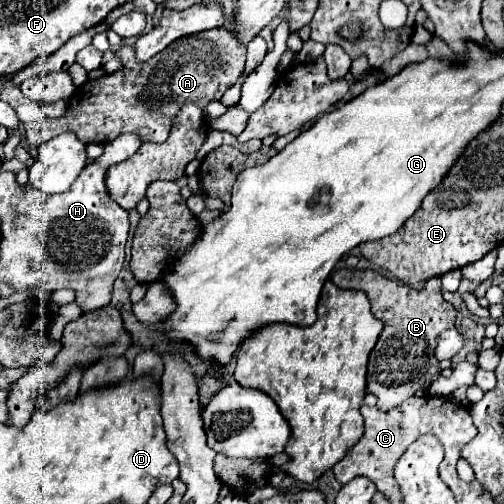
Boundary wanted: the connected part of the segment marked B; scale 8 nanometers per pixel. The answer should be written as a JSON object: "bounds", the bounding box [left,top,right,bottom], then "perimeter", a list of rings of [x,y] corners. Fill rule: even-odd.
{"bounds":[332,268,456,410],"perimeter":[[[340,268],[332,274],[332,282],[340,288],[354,288],[354,290],[364,290],[370,298],[372,304],[372,312],[376,318],[380,318],[384,322],[384,332],[380,334],[374,350],[370,352],[370,362],[368,362],[368,392],[372,392],[378,398],[378,408],[380,410],[392,410],[396,408],[400,402],[408,400],[410,396],[416,394],[416,390],[428,388],[438,376],[440,376],[440,362],[434,356],[436,350],[436,342],[440,338],[440,332],[448,330],[454,326],[454,316],[456,316],[456,308],[446,302],[442,298],[441,277],[430,279],[421,290],[410,288],[406,284],[400,284],[396,280],[384,278],[382,274],[370,270],[370,268]]]}

